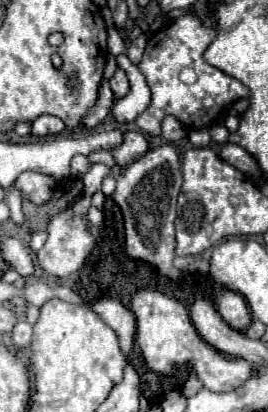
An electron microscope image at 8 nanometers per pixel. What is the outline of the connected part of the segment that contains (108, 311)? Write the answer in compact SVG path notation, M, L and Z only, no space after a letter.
M109 297L91 303L91 309L97 315L101 315L101 319L109 327L115 329L115 333L119 335L119 341L121 341L121 349L129 357L135 338L135 317L133 317L133 313L127 307L123 307L117 299L109 299Z

